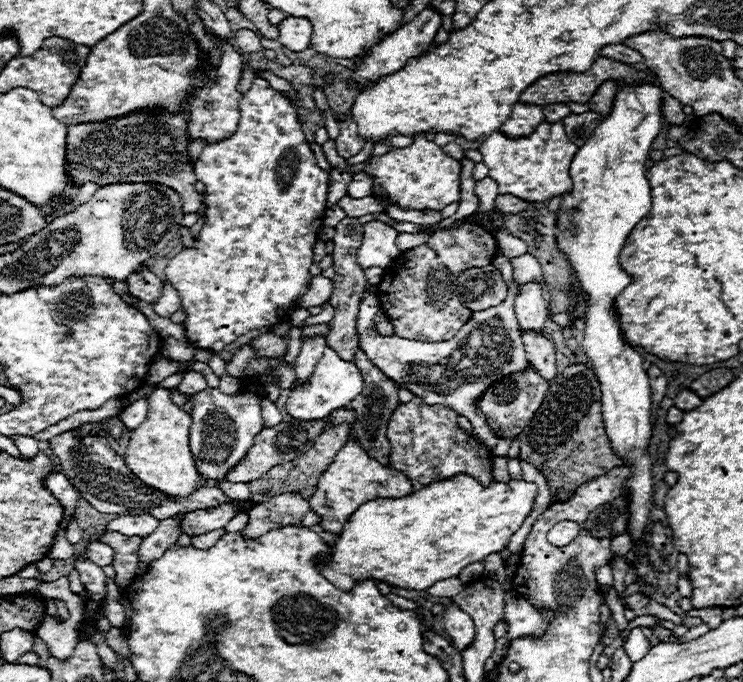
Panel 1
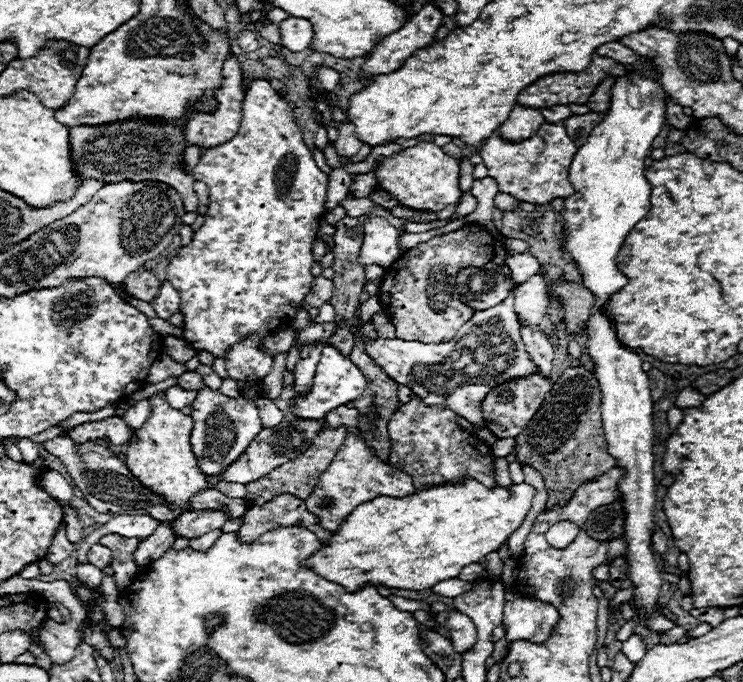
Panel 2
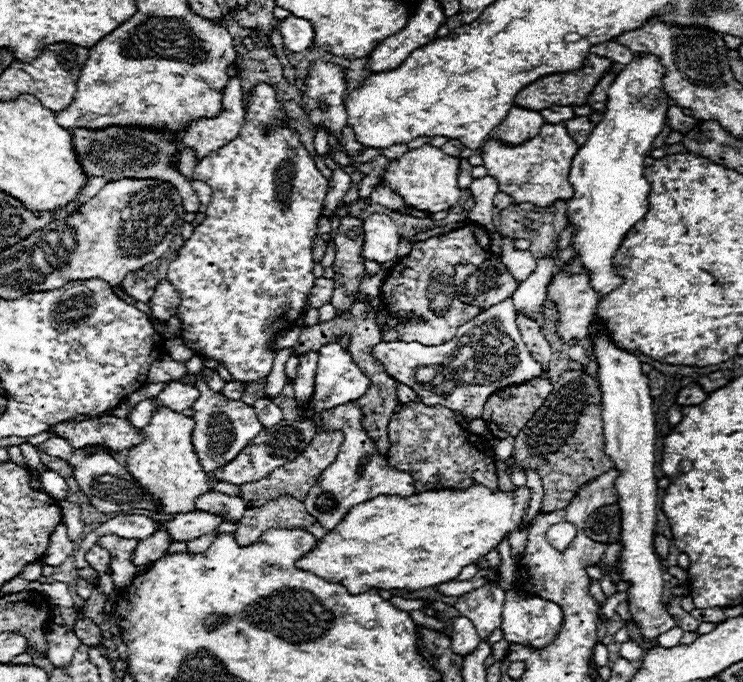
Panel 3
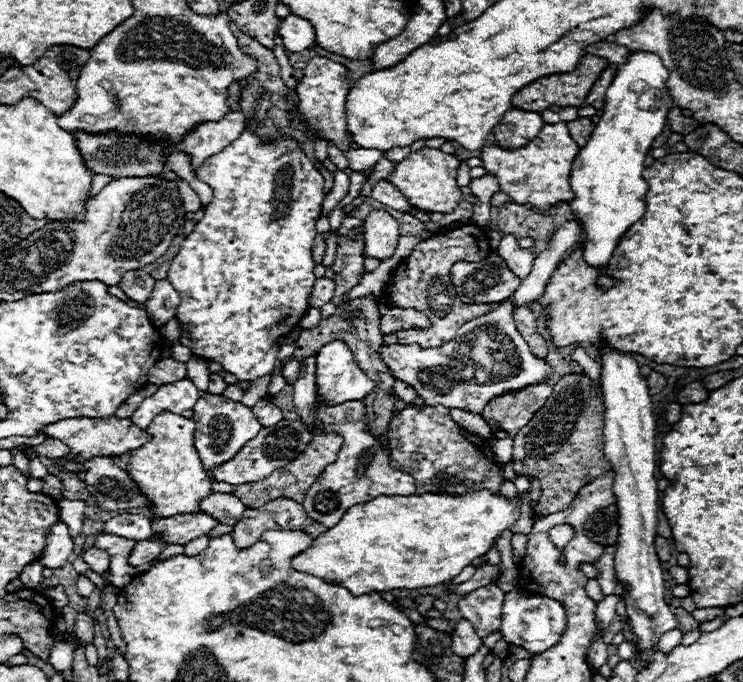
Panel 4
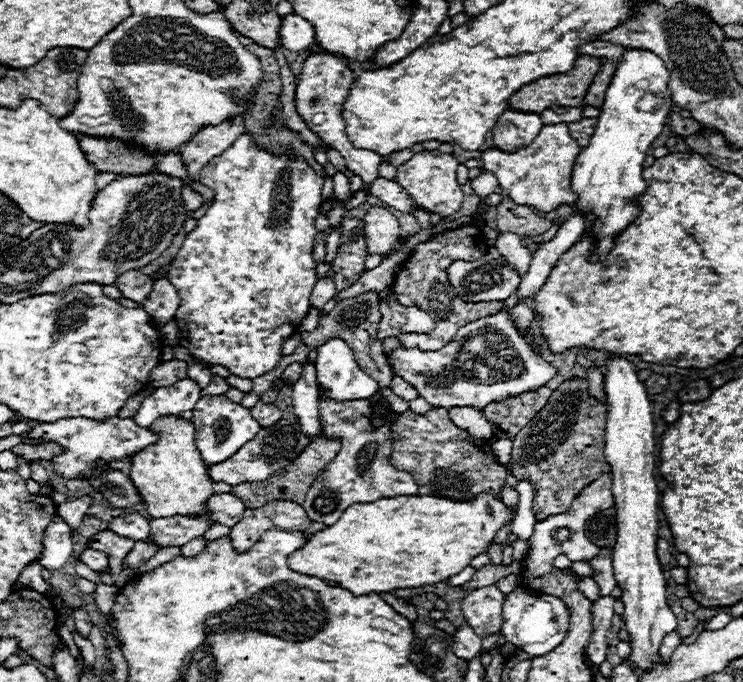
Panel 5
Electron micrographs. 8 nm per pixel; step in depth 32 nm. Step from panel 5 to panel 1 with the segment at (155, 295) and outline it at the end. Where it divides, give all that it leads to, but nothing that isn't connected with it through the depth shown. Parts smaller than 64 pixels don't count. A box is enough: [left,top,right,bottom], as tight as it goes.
[152,282,180,318]

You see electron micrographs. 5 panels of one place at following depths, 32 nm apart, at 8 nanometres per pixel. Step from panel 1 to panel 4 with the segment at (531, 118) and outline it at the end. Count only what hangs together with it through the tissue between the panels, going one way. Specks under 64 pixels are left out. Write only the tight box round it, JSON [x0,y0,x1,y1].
[492,108,544,150]

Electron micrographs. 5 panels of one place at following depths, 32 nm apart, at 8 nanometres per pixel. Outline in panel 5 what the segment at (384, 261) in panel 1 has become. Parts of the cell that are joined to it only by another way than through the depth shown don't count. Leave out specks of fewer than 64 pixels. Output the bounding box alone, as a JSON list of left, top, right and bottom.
[364,206,400,254]

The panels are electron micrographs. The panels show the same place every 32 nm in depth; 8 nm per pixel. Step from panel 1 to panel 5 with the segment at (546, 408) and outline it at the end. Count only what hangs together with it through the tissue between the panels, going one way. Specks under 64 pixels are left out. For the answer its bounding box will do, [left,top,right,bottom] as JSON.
[508,380,610,522]

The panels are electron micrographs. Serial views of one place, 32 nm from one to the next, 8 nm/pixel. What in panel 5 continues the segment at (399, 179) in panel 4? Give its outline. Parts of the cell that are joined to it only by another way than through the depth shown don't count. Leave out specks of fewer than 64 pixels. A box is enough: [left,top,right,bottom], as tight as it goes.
[394,150,464,218]

